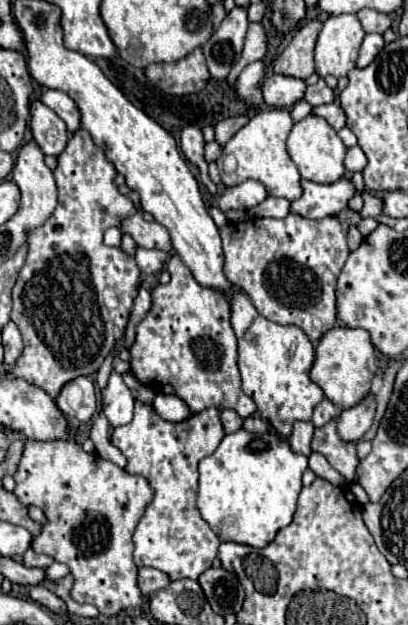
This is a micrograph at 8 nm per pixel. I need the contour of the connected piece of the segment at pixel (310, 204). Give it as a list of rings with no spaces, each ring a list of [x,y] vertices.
[[[339,179],[335,183],[313,183],[301,181],[303,195],[291,203],[291,211],[309,219],[323,219],[339,213],[347,207],[349,199],[355,197],[355,185],[349,179]]]

